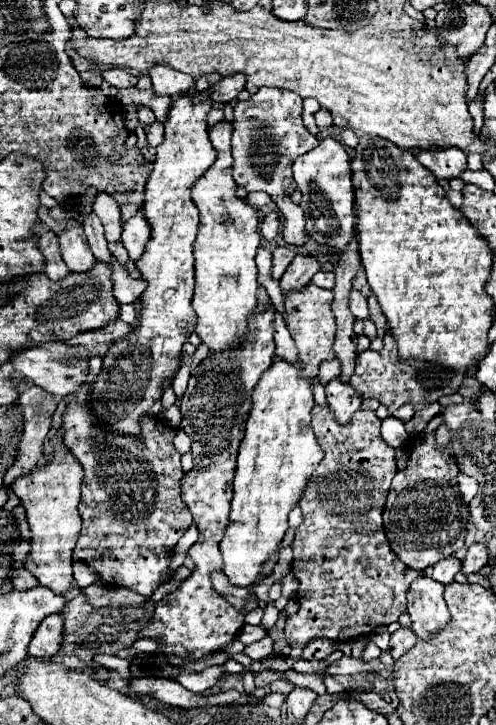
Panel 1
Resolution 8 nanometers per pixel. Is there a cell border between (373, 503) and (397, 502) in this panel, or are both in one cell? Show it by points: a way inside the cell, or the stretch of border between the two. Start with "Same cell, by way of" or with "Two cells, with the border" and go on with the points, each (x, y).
Two cells, with the border (399, 471), (392, 481), (386, 504), (384, 505), (383, 528), (390, 547), (396, 553), (397, 558), (409, 568), (421, 572)

